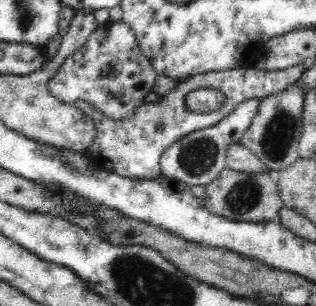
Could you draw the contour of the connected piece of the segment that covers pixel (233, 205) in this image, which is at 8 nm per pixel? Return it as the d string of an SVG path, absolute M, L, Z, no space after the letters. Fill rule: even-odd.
M226 167L210 182L203 197L204 206L213 214L238 222L268 222L283 208L278 184L266 174L244 174Z

